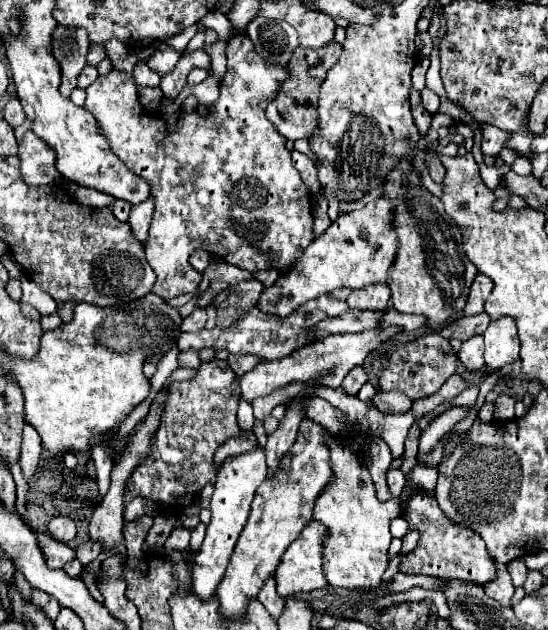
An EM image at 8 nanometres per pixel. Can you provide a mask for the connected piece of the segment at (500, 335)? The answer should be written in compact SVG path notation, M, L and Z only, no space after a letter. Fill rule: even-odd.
M508 316L492 320L484 332L484 340L486 340L486 352L484 352L486 372L504 368L506 364L518 360L520 350L518 332L514 320L510 320Z

